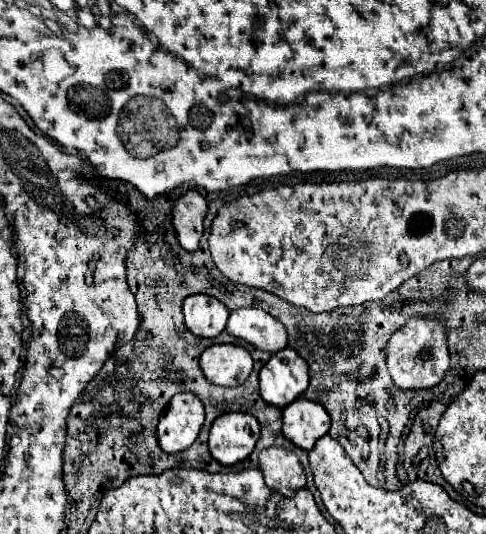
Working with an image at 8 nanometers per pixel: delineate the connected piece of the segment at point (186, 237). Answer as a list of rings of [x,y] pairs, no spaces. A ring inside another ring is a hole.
[[[186,191],[180,195],[172,207],[172,223],[180,245],[186,251],[196,251],[198,241],[204,233],[204,217],[208,211],[208,201],[198,191]]]

